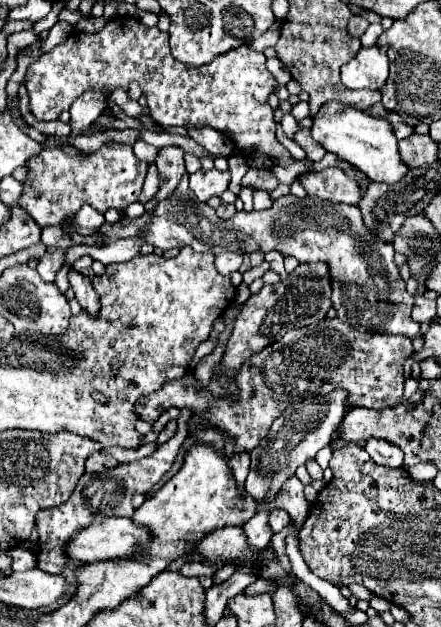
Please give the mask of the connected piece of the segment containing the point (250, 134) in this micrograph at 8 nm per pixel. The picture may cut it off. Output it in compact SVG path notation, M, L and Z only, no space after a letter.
M118 16L110 20L100 32L84 34L74 32L66 42L58 44L52 52L42 54L26 72L26 88L30 96L30 112L36 120L56 120L62 110L68 110L72 102L92 90L102 94L112 94L116 88L128 88L130 80L142 88L142 94L148 98L150 116L164 128L186 126L186 128L214 128L226 134L234 146L246 156L262 154L266 158L276 160L280 166L294 164L292 154L278 142L276 138L276 122L272 108L268 104L268 96L276 88L274 76L266 68L266 56L262 52L252 50L250 46L234 48L232 52L224 52L224 56L216 56L212 64L200 68L188 68L184 64L176 64L168 46L168 32L142 26L132 16Z

